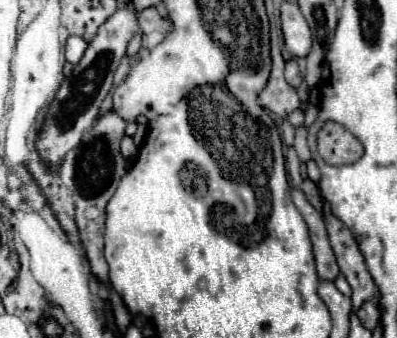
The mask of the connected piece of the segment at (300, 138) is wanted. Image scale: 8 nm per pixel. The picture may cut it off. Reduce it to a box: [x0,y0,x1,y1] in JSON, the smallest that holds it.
[295,125,311,161]

